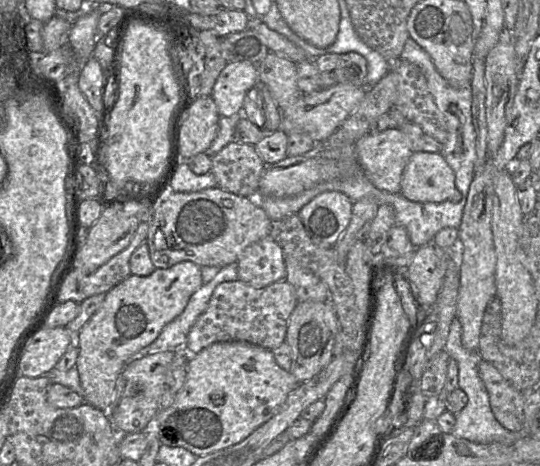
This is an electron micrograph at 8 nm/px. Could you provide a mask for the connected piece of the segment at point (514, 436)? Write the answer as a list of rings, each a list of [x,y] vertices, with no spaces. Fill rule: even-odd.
[[[457,317],[452,320],[444,350],[458,364],[458,387],[467,395],[465,407],[454,414],[455,424],[451,434],[458,438],[479,444],[500,443],[510,445],[521,439],[521,434],[505,429],[495,418],[490,408],[486,387],[478,373],[478,365],[482,360],[477,350],[465,349],[461,343],[462,326]]]

